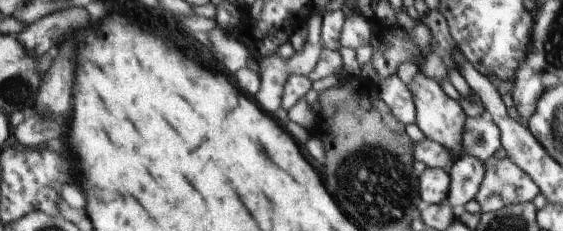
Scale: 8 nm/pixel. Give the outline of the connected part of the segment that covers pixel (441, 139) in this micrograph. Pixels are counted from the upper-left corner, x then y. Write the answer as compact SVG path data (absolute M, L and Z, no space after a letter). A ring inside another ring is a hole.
M417 71L406 85L411 93L411 100L414 104L415 125L423 133L425 139L441 143L457 160L463 154L460 147L460 138L463 130L465 114L460 104L449 98L435 79L425 76L421 71Z

